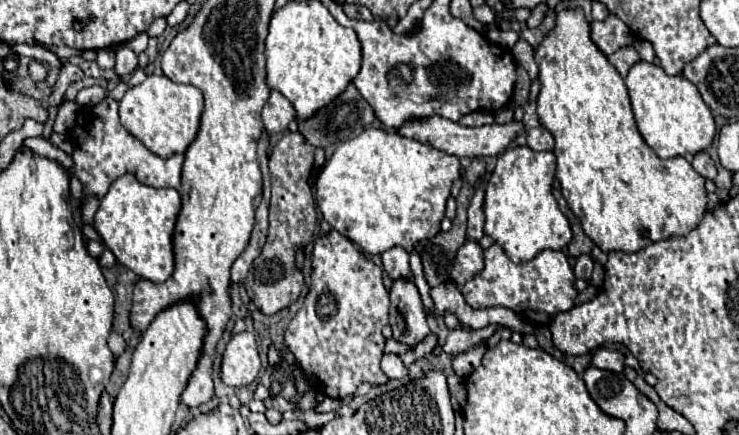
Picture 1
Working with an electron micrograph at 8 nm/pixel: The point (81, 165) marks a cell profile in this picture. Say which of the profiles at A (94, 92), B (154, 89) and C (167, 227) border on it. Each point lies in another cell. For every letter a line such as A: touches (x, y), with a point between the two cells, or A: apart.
A: touches (93, 105)
B: touches (141, 141)
C: touches (139, 181)

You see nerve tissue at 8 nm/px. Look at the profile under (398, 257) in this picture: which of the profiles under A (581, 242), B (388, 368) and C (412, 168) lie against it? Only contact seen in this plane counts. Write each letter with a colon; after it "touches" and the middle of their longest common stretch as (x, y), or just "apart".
A: apart
B: apart
C: touches (394, 247)

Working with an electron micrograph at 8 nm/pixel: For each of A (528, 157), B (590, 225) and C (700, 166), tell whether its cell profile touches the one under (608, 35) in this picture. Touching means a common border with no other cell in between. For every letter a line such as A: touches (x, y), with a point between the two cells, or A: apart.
A: apart
B: touches (595, 42)
C: apart

